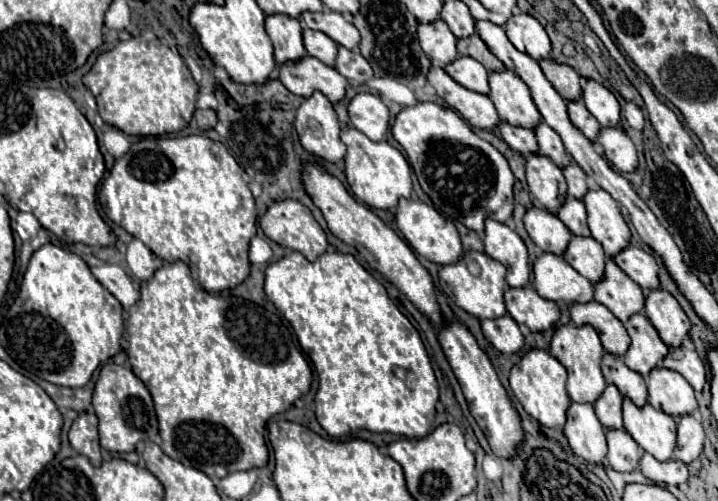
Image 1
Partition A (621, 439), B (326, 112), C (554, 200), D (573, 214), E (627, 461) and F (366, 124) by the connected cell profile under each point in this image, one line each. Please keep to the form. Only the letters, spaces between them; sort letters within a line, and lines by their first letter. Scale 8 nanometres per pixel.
A E
B
C
D
F

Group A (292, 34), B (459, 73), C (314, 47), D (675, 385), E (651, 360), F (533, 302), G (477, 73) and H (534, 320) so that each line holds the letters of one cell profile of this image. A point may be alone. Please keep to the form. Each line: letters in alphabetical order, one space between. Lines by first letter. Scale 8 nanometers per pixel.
A
B G
C
D
E
F H

